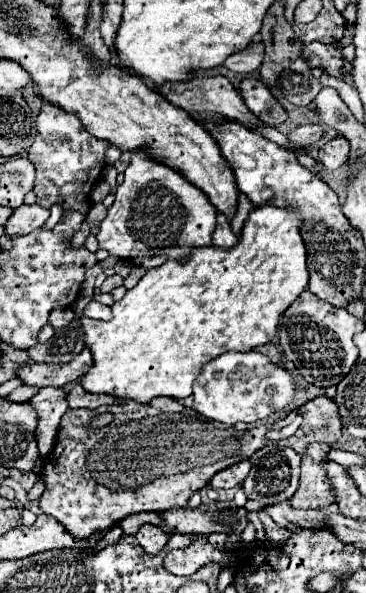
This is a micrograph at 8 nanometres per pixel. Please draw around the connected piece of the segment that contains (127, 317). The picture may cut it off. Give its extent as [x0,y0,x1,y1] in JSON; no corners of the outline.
[80,205,308,403]

